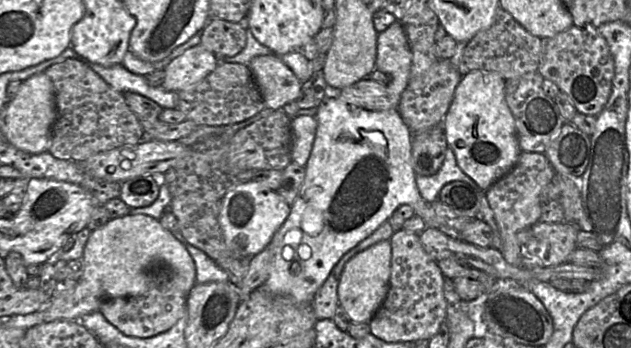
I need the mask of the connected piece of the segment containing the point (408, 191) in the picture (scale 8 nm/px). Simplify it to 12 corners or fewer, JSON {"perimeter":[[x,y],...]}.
{"perimeter":[[377,35],[392,108],[327,96],[274,234],[272,295],[312,303],[350,249],[419,193],[398,112],[412,54]]}

